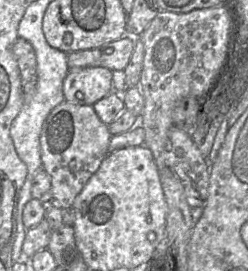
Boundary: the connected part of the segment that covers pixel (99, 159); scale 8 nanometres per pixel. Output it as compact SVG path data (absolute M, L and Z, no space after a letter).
M64 100L52 109L40 136L42 168L52 179L51 202L62 209L73 206L75 198L109 154L112 136L108 125L101 121L91 105L77 105Z

